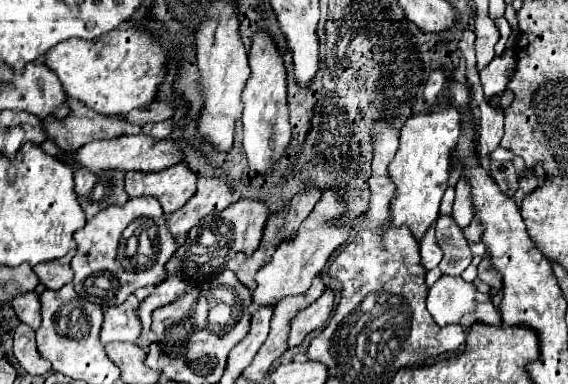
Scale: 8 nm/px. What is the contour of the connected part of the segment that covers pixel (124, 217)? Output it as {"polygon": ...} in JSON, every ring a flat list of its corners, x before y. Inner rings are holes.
{"polygon":[[134,197,128,199,126,205,112,205,96,213,78,233,74,233,74,241,78,243,76,255,72,259,72,271,74,271,74,289,84,301,92,301,96,305,118,305,122,303,130,293,134,293,138,287,156,285,164,281,166,271,164,263,172,257,176,251,176,241,166,229,166,219,160,203,154,197],[134,219,150,219,154,223,154,235,152,235,152,247,154,247,154,261,148,269,142,271,128,271,122,267,122,263,116,259,116,251,122,239,124,227,128,227]]}

